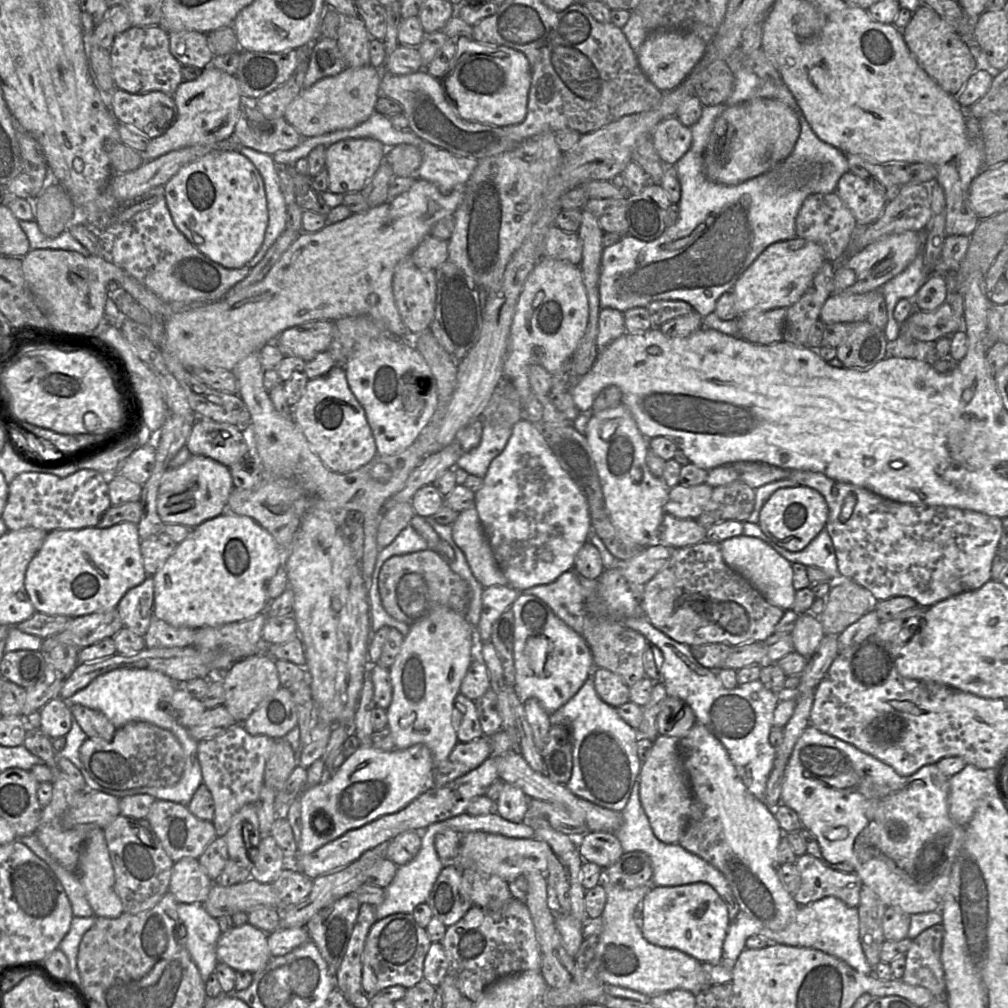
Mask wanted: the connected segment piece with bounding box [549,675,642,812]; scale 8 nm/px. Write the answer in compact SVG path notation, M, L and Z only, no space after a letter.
M593 675L579 691L558 710L549 715L551 725L570 726L573 732L573 769L566 786L572 794L590 803L621 812L639 777L642 762L637 754L638 731L627 724L597 694Z

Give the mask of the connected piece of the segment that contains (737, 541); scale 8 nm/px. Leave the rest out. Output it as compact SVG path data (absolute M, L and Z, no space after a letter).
M743 534L722 541L720 548L725 563L756 588L770 604L784 611L792 609L796 590L793 588L791 562L759 538Z

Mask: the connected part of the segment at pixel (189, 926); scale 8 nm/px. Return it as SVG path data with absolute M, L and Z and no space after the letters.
M178 903L177 913L185 927L185 946L206 982L217 965L216 946L221 935L218 921L202 904Z

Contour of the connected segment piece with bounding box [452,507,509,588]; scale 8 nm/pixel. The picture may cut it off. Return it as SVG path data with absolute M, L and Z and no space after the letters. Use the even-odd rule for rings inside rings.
M475 507L459 513L456 521L452 524L452 536L455 543L466 556L467 562L474 576L485 588L509 585L507 578L497 565Z

